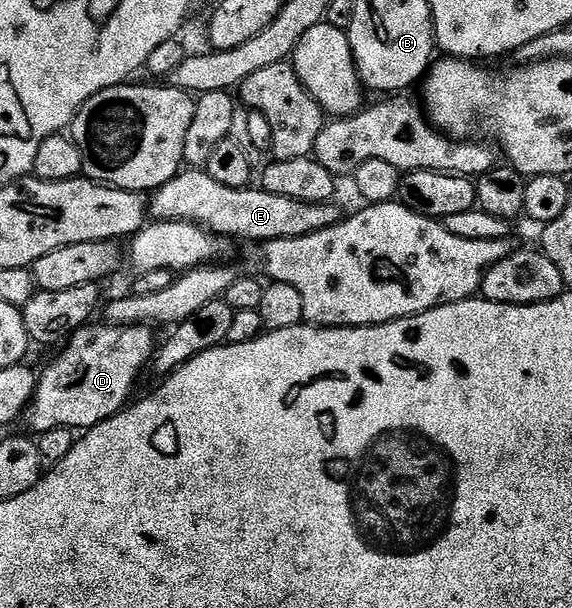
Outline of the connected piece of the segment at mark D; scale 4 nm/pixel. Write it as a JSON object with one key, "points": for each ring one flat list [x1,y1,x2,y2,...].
{"points":[[89,324,77,330,63,343,64,351,44,371,39,371,36,394,26,411,27,429,33,435,45,434,56,426,83,432,129,405,140,373,144,366,146,370,154,357,158,338,152,335,153,327,148,324,96,325]]}

